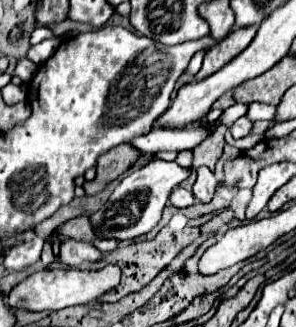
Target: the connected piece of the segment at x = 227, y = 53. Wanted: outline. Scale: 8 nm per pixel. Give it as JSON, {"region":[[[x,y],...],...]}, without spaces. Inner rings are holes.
{"region":[[[252,25],[252,27],[240,27],[240,29],[232,31],[220,43],[210,47],[206,57],[204,57],[202,69],[196,73],[196,81],[216,73],[220,67],[224,67],[228,61],[232,61],[240,51],[244,51],[244,47],[248,47],[248,43],[254,39],[256,31],[258,31],[256,25]]]}

